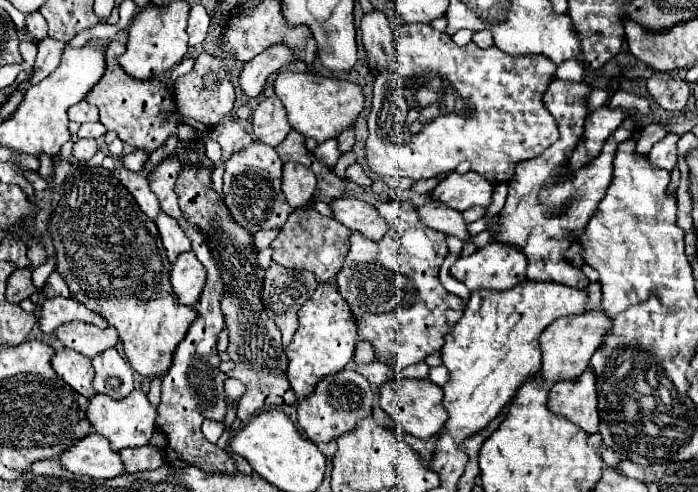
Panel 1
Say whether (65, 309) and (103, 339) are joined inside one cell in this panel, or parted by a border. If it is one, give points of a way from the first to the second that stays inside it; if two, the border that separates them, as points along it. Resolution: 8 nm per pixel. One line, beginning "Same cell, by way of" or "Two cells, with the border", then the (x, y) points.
Two cells, with the border (54, 333), (54, 331), (61, 324), (71, 323), (74, 321), (92, 324), (102, 329), (108, 328), (108, 326)

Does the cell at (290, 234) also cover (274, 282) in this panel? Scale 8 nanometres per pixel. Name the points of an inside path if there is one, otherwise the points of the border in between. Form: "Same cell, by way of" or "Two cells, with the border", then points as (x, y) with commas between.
Two cells, with the border (272, 262), (276, 262), (291, 270), (308, 270), (313, 273), (318, 283)

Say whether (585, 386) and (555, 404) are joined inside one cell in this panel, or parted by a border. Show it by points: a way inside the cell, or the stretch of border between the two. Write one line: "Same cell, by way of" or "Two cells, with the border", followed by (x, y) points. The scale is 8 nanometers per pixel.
Same cell, by way of (570, 400)

